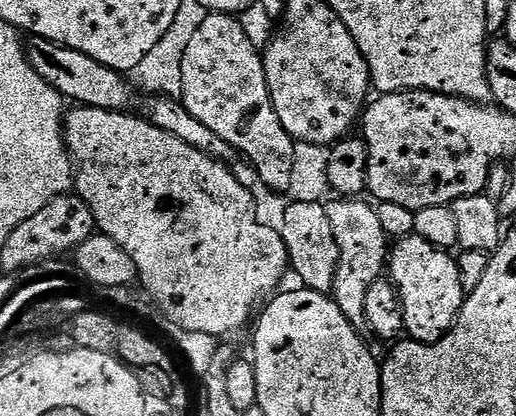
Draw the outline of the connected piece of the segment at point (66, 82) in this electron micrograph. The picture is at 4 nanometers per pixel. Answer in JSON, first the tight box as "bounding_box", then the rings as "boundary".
{"bounding_box":[28,39,132,112],"boundary":[[[38,39],[37,42],[35,42],[35,47],[33,48],[32,46],[29,48],[28,51],[28,58],[30,60],[30,63],[32,66],[35,67],[38,71],[38,75],[40,77],[44,77],[44,81],[48,81],[48,85],[52,85],[53,87],[56,88],[56,90],[59,91],[59,93],[62,94],[62,98],[69,101],[71,104],[74,105],[81,105],[83,107],[95,107],[96,109],[104,109],[105,111],[121,111],[125,112],[127,110],[126,107],[130,103],[130,89],[132,90],[131,84],[127,82],[125,83],[123,76],[119,74],[119,72],[112,70],[111,67],[108,65],[100,65],[100,61],[96,61],[92,57],[88,57],[84,53],[80,53],[76,49],[68,49],[67,47],[62,47],[59,45],[59,43],[53,43],[52,41],[48,41],[47,39]]]}

